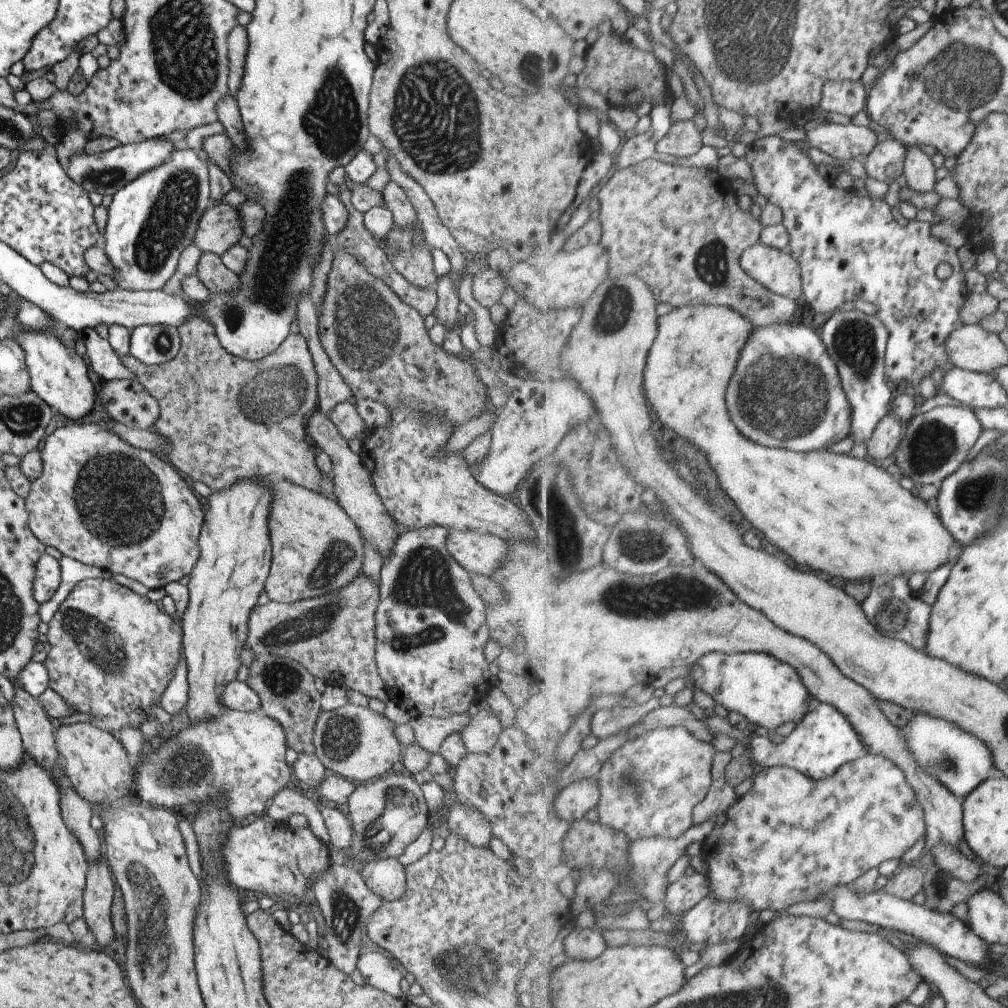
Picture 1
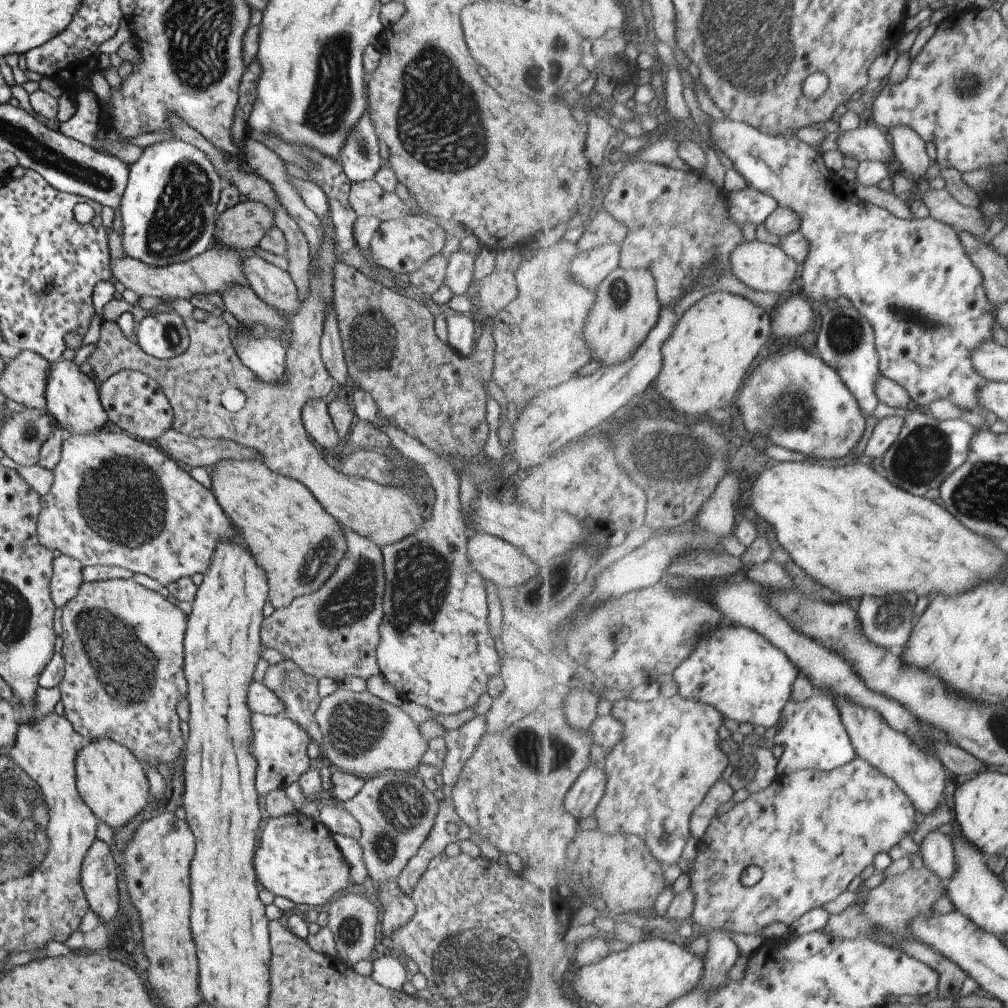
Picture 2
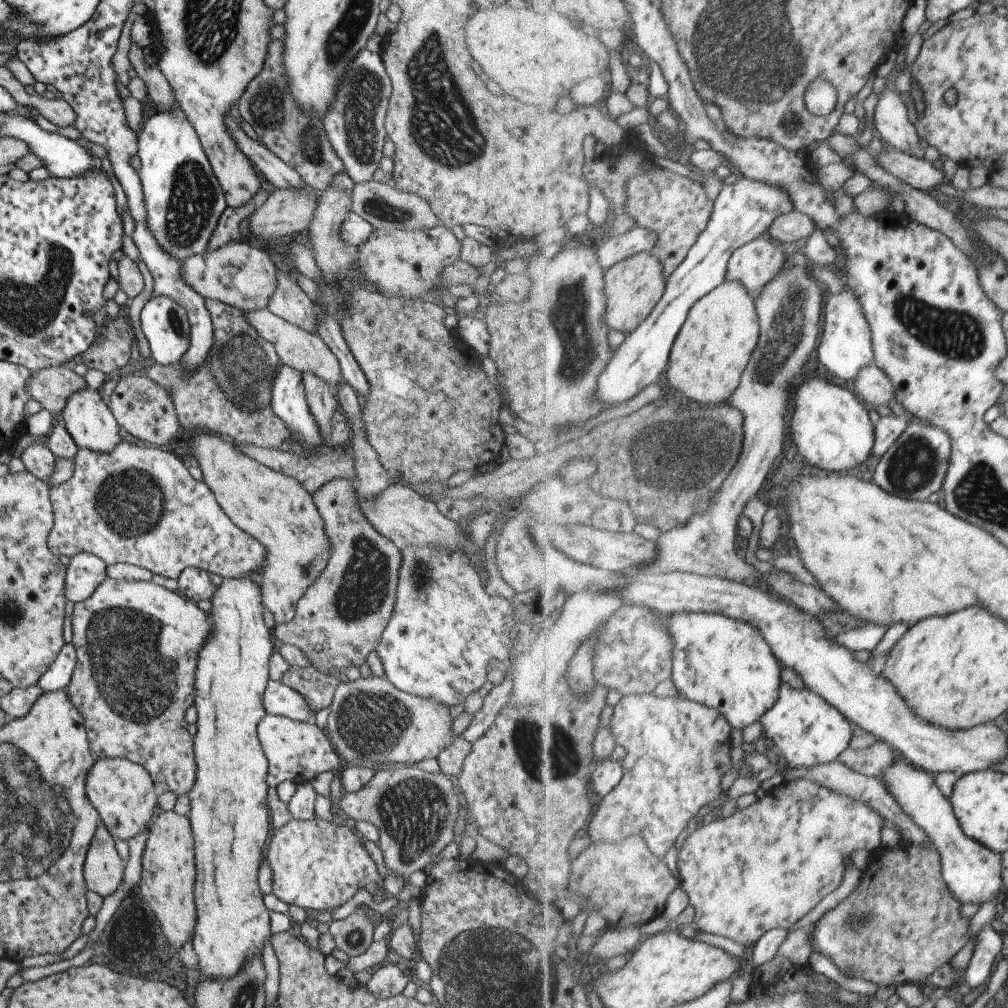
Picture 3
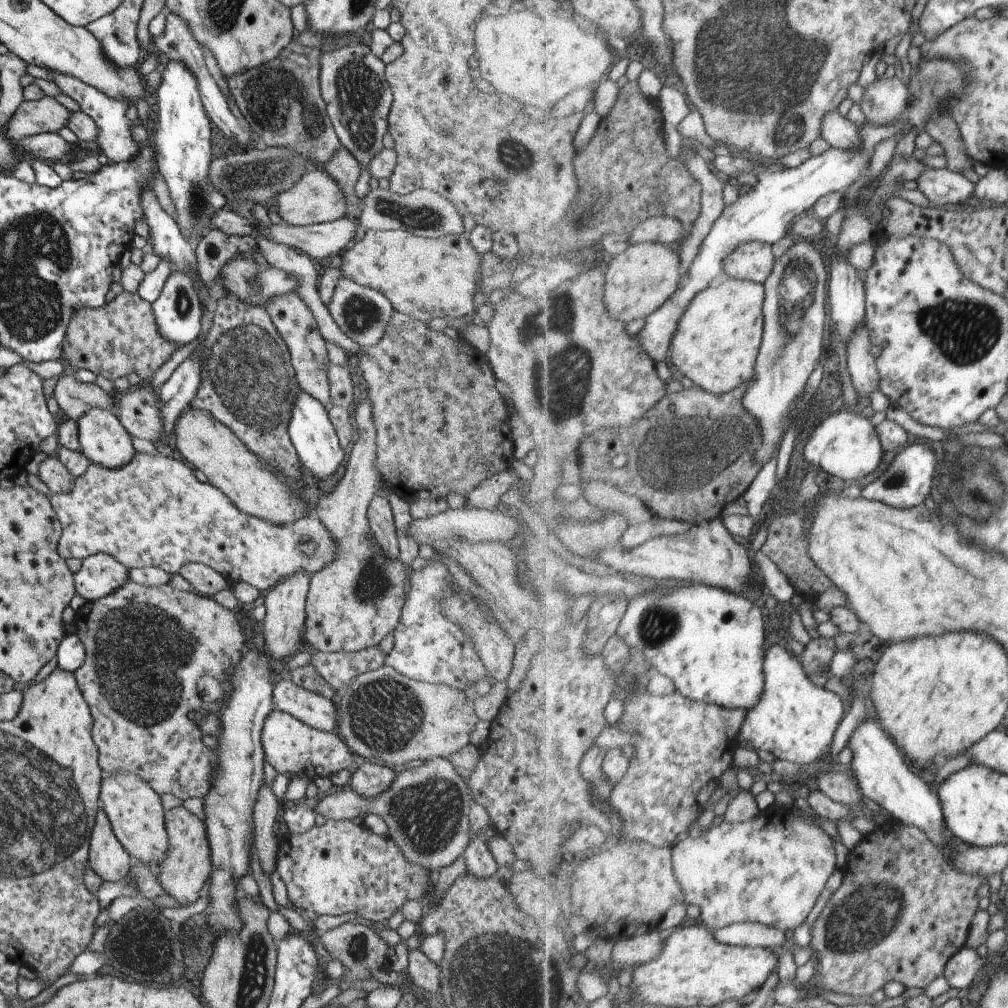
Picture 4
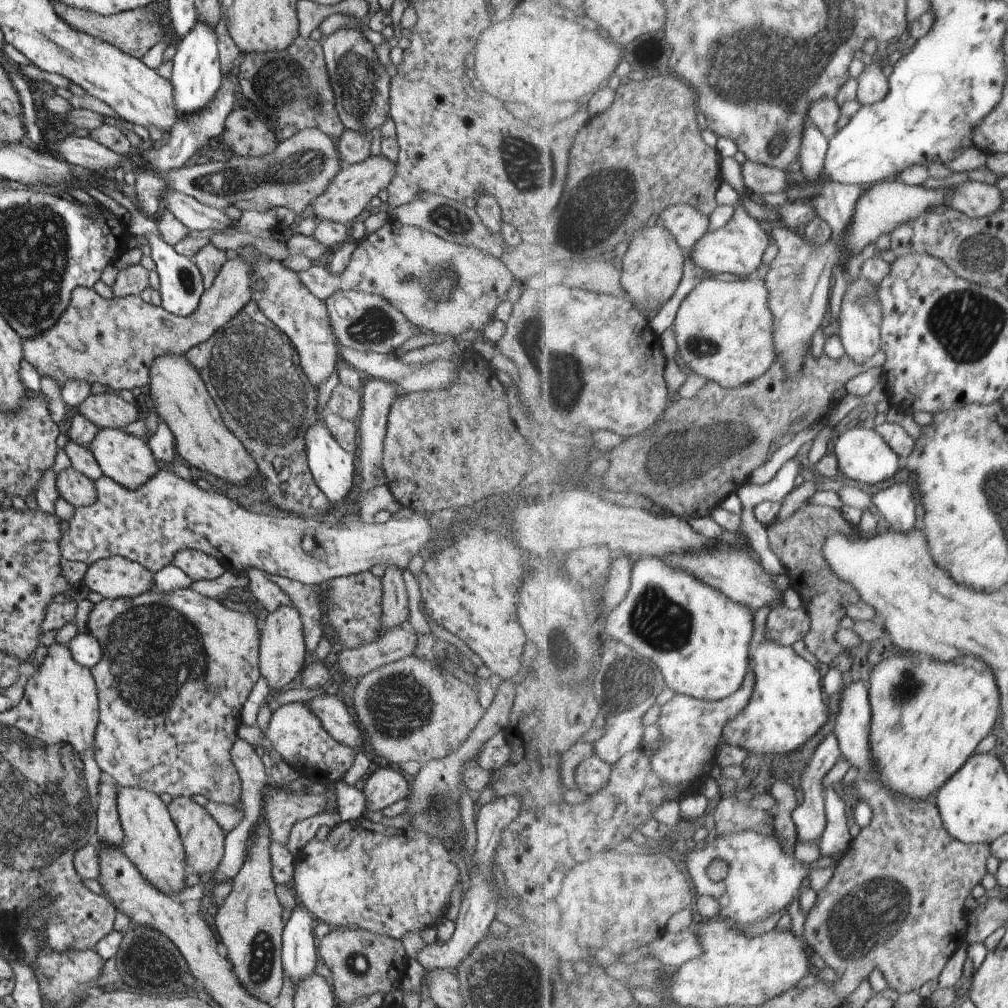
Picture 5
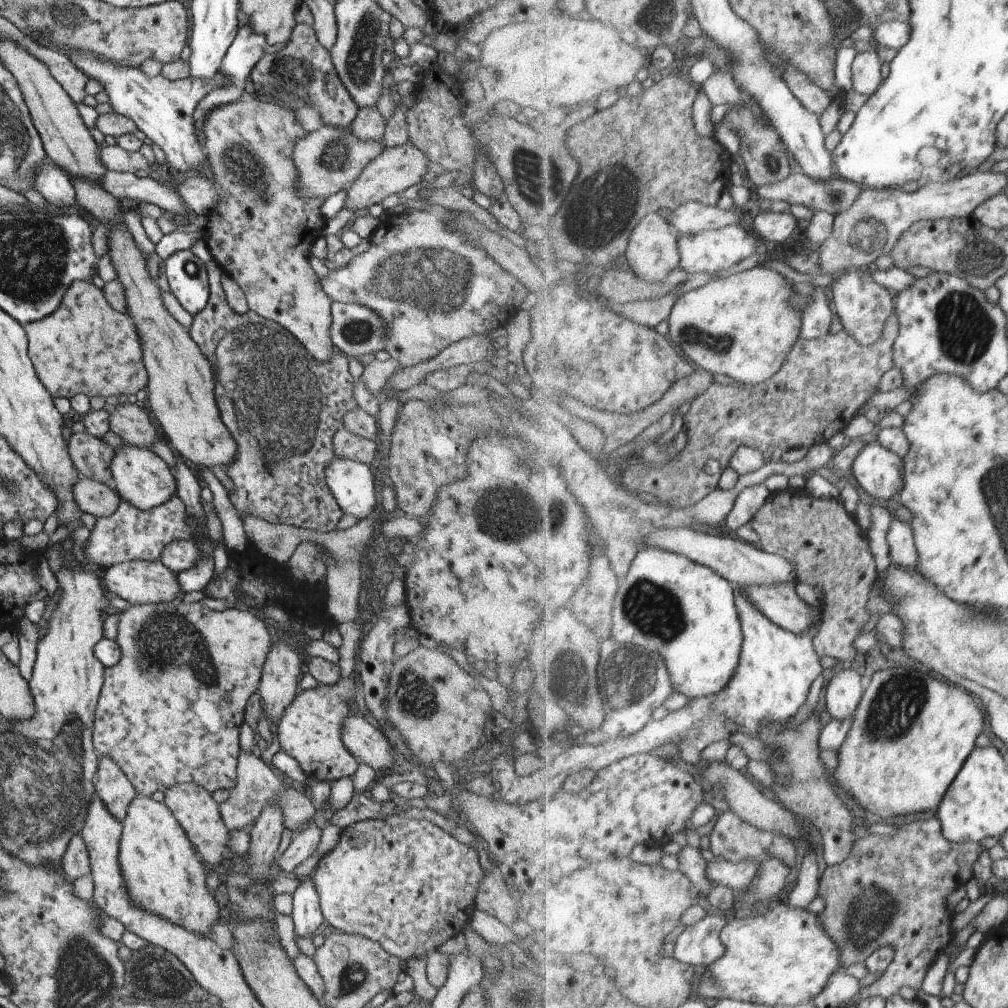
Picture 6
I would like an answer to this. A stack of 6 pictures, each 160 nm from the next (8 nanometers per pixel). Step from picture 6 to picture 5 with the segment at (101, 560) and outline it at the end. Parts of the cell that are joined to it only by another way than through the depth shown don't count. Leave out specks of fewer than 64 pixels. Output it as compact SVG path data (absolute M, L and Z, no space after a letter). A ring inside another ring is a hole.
M159 469L141 488L130 491L114 480L101 475L93 481L96 501L86 507L74 508L72 517L67 521L69 530L60 536L58 547L60 556L65 560L83 562L89 566L96 560L115 555L139 563L152 573L170 564L175 552L183 549L195 549L215 557L227 571L245 573L249 567L258 568L263 573L287 577L304 585L319 585L337 577L369 571L371 566L395 567L401 572L409 567L409 558L417 546L434 538L439 545L438 531L432 531L424 516L415 513L402 520L387 519L384 523L363 522L356 517L332 522L329 519L317 520L295 518L295 516L273 516L248 512L227 497L201 491L197 485L189 484L175 473Z

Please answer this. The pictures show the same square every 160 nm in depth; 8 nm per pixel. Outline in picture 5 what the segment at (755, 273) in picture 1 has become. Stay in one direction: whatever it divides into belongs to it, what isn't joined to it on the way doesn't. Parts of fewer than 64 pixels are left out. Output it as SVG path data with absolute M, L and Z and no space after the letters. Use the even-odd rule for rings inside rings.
M739 204L733 218L725 226L708 231L695 242L690 248L690 262L709 273L723 274L734 278L739 274L739 276L754 278L757 268L763 262L763 254L771 241L772 238L767 234L767 230L759 224L759 220L749 216L747 210Z

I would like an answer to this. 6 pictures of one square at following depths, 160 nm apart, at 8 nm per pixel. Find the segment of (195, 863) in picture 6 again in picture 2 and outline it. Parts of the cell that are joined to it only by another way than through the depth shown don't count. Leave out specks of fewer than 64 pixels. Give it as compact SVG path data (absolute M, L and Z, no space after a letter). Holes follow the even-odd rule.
M95 738L85 742L73 760L75 788L91 813L107 827L116 830L131 820L147 804L148 781L140 763L131 752L107 738Z

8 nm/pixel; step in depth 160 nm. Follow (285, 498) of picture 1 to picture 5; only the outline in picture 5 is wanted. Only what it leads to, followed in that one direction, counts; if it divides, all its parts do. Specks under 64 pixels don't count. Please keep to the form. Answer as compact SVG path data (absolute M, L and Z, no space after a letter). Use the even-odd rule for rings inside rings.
M167 353L155 357L148 370L150 396L153 410L159 420L171 431L174 450L190 466L209 472L217 478L228 480L229 484L243 484L255 474L255 462L235 435L223 424L213 399L207 392L204 380L185 355ZM282 606L275 612L265 613L261 620L258 646L258 671L269 690L277 693L301 672L306 646L304 645L300 614L293 607Z

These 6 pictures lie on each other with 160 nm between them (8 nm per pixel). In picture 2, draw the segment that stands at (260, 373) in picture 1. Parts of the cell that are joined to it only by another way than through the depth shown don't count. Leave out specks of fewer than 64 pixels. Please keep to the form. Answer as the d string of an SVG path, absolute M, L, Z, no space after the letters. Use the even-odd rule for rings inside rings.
M328 216L319 219L323 226L323 238L319 244L319 252L313 258L311 268L308 268L309 274L309 292L307 298L302 302L299 311L291 316L291 340L284 345L285 349L285 376L283 380L277 382L263 382L259 380L253 372L240 364L237 356L228 338L229 326L221 317L208 314L204 321L196 321L192 316L183 318L183 326L187 330L188 346L179 356L171 359L152 360L141 352L138 346L132 340L127 340L126 336L121 334L119 325L116 322L102 321L99 330L99 338L95 342L95 350L86 354L87 364L91 367L94 377L100 382L109 378L111 374L121 370L137 370L145 376L156 380L161 392L169 402L169 408L172 408L173 423L172 429L176 432L183 433L189 437L203 437L208 439L219 439L235 444L239 444L243 448L251 448L261 456L261 464L271 472L297 480L303 484L312 496L319 502L319 505L327 512L340 526L349 528L351 532L371 540L375 546L384 547L389 543L396 542L417 532L417 528L423 522L423 511L425 506L419 506L419 502L415 502L415 498L411 496L411 492L398 489L397 487L385 486L365 480L365 478L355 478L355 476L347 476L337 472L335 468L331 468L322 454L315 449L315 446L309 440L305 432L301 420L301 408L305 402L315 400L317 398L329 399L331 394L336 390L335 383L331 376L325 371L319 352L319 338L321 338L321 326L323 326L323 318L327 314L327 310L332 306L333 290L331 290L331 266L338 262L333 252L333 226ZM195 380L197 380L197 388L199 392L195 392ZM211 380L225 380L221 386L233 386L235 390L239 390L245 395L245 404L241 410L237 412L228 412L221 406L221 392L203 392L203 388L211 388Z

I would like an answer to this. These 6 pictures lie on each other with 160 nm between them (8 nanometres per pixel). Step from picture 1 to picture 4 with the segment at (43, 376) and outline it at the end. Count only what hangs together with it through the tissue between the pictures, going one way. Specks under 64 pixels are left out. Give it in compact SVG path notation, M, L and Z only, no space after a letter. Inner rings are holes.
M92 408L75 422L80 450L94 465L118 469L136 453L130 434L121 426L114 412Z

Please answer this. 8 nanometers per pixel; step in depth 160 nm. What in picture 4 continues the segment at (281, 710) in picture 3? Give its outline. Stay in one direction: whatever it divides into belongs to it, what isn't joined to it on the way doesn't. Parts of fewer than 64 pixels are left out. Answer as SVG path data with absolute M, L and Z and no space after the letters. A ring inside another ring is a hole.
M279 678L272 687L273 709L286 712L311 728L336 732L338 714L331 698Z

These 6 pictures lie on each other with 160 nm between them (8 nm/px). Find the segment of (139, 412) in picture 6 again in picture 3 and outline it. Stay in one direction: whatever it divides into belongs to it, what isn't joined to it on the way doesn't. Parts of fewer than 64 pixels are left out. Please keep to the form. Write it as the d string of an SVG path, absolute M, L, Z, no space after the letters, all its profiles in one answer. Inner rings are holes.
M63 365L34 371L26 389L41 407L57 418L65 408L67 399L87 388L82 376Z

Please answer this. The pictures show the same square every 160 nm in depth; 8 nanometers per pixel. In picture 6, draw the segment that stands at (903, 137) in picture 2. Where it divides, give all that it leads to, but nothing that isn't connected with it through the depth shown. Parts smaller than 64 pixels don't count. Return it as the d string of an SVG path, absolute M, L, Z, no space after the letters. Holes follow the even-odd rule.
M872 41L866 51L856 53L851 65L853 89L861 94L871 96L879 90L883 80L883 62L886 54Z

